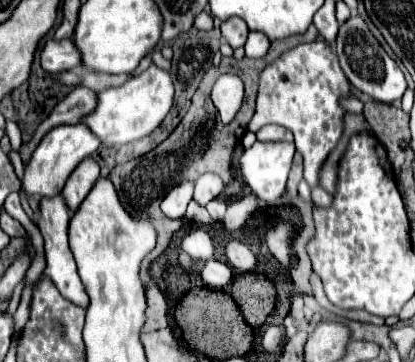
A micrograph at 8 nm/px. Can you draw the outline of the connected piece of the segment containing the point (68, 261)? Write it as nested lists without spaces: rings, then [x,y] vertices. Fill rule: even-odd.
[[[55,195],[55,197],[39,201],[39,221],[37,221],[37,227],[41,229],[41,235],[43,235],[43,241],[45,241],[45,259],[47,259],[47,267],[45,267],[43,275],[47,275],[55,283],[55,287],[59,289],[59,293],[65,299],[69,299],[71,303],[75,303],[79,307],[87,307],[89,305],[89,297],[87,297],[85,287],[83,287],[83,283],[79,279],[77,265],[75,265],[73,253],[69,249],[69,237],[67,237],[69,219],[71,219],[71,211],[69,211],[65,199],[61,199],[61,195]]]

